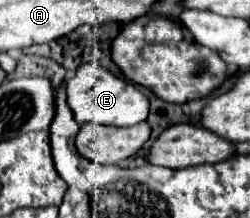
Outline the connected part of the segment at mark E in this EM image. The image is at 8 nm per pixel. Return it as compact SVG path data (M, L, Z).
M90 61L76 69L76 75L66 81L66 101L74 113L74 119L82 123L102 123L116 127L130 127L148 117L148 99L142 91L138 91L132 83L118 79L100 63Z

